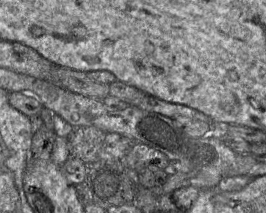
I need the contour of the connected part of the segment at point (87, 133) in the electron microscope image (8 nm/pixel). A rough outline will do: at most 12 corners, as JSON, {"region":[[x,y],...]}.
{"region":[[95,126],[74,128],[70,155],[86,165],[99,159],[106,133]]}

